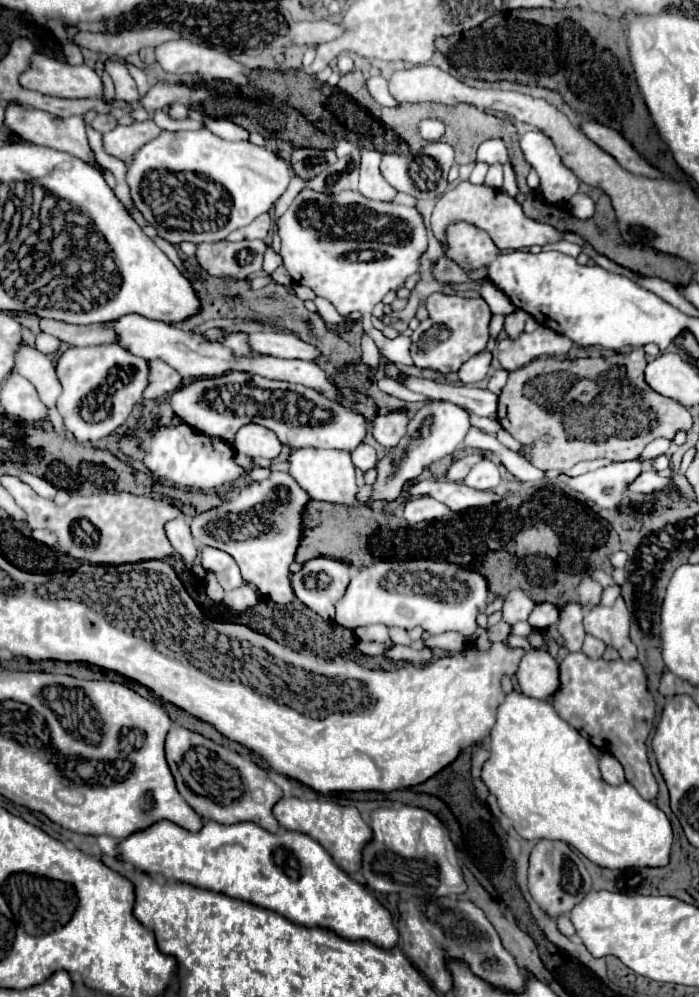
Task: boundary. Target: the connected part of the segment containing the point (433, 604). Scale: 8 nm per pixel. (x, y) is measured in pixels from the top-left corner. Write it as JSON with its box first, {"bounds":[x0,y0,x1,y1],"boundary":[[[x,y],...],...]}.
{"bounds":[334,561,488,635],"boundary":[[[380,561],[364,567],[356,575],[346,595],[336,603],[334,621],[346,629],[382,623],[386,627],[414,629],[422,627],[432,635],[458,631],[472,635],[476,631],[476,615],[486,609],[488,581],[482,573],[448,565],[446,561]]]}

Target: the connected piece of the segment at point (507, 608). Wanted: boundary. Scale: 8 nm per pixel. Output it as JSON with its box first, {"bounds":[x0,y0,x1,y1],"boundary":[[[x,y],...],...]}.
{"bounds":[504,591,534,623],"boundary":[[[512,591],[508,595],[508,599],[504,601],[504,621],[508,623],[518,623],[518,621],[526,621],[530,611],[534,607],[534,601],[528,599],[524,593],[520,591]]]}

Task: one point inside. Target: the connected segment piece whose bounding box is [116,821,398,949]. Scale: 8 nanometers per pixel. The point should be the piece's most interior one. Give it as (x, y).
(288, 872)

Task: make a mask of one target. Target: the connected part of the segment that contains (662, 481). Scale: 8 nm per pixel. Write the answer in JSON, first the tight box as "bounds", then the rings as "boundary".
{"bounds":[628,469,670,493],"boundary":[[[644,469],[640,473],[640,477],[636,477],[636,481],[632,481],[632,485],[628,485],[628,491],[632,491],[632,493],[656,493],[656,491],[664,491],[666,487],[670,487],[670,479],[660,477],[656,471]]]}

